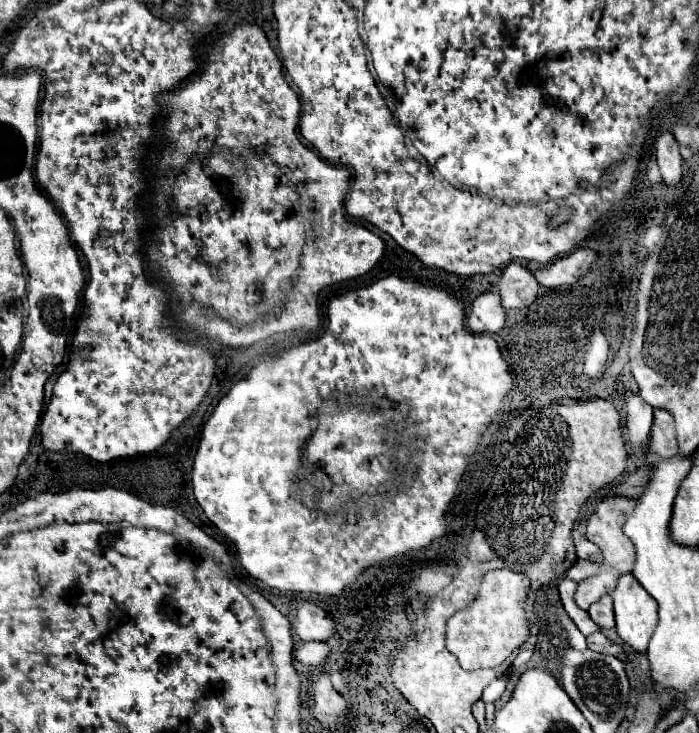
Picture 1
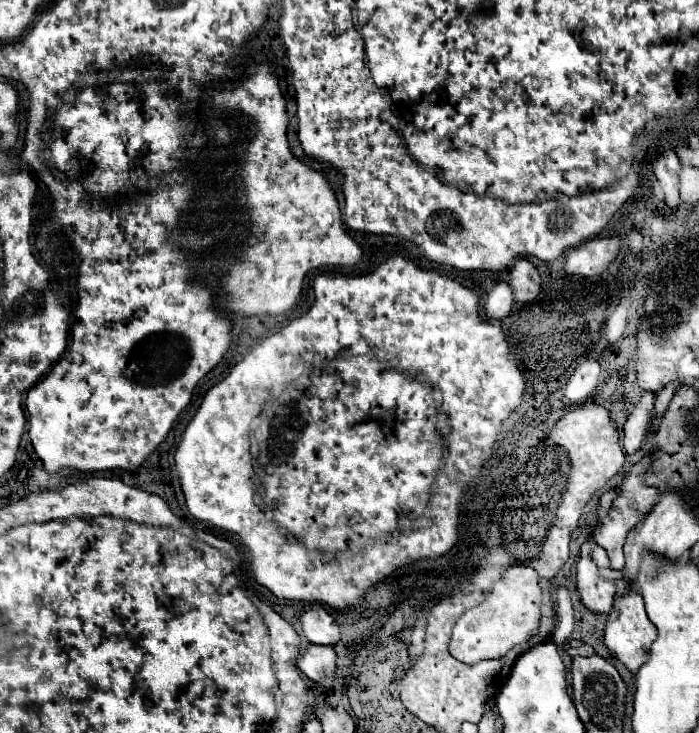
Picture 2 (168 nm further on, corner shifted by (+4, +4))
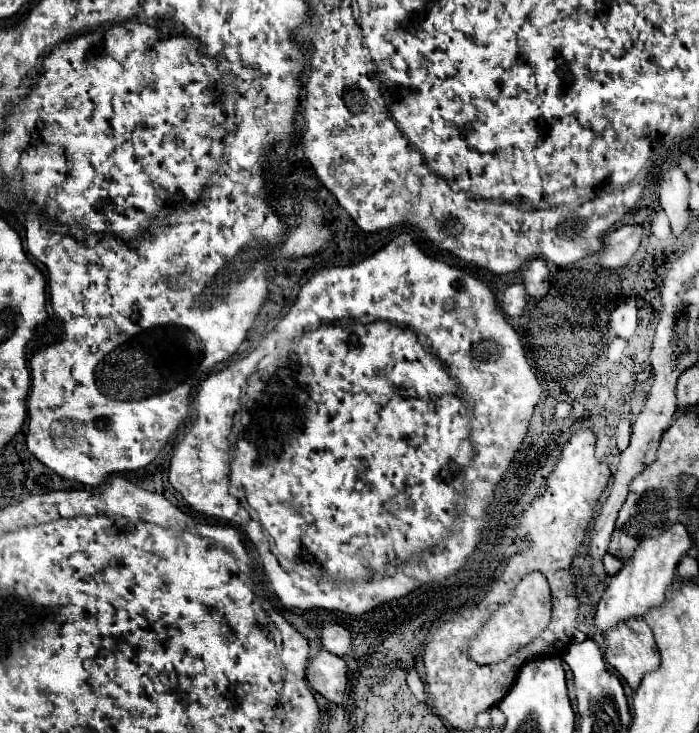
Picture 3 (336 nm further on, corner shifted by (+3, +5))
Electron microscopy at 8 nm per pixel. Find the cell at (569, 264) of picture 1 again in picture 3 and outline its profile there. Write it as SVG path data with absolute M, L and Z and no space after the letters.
M621 226L605 236L603 250L599 252L599 264L605 268L625 266L639 250L643 238L641 226Z

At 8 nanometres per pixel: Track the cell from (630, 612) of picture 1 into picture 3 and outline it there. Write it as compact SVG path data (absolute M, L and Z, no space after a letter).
M633 618L609 630L605 638L609 642L607 662L637 690L641 678L659 666L659 650L651 628L643 618Z

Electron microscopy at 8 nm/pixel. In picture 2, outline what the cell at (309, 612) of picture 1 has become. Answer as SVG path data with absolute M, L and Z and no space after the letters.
M320 605L310 607L300 615L302 633L314 645L334 645L340 639L340 629L332 615Z

